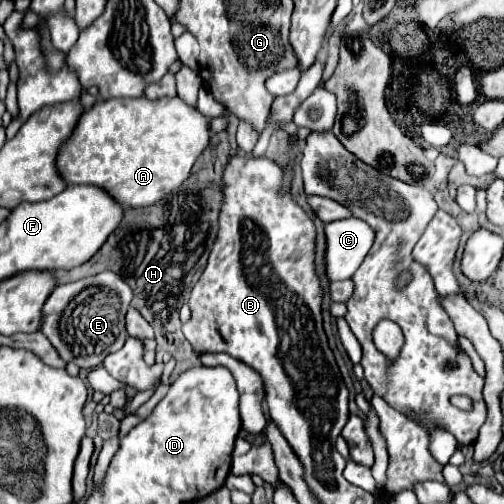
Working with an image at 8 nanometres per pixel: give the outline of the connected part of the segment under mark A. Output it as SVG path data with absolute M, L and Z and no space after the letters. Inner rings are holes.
M180 96L148 100L140 98L110 98L98 100L82 114L78 130L60 148L58 172L66 176L68 184L94 184L110 192L122 206L152 206L172 190L180 188L190 176L192 166L210 146L210 120L194 106L188 106Z

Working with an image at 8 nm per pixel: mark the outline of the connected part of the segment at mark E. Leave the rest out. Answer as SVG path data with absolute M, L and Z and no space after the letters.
M100 272L96 276L62 284L52 292L50 300L46 300L42 332L58 350L62 360L74 362L86 370L96 368L110 352L120 350L122 344L128 340L124 316L132 298L132 288L116 272Z

